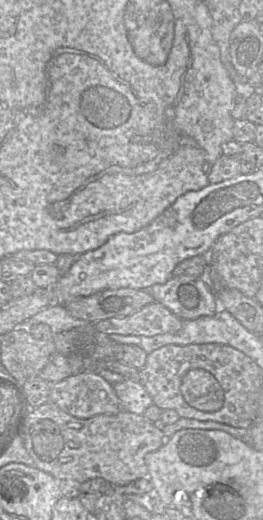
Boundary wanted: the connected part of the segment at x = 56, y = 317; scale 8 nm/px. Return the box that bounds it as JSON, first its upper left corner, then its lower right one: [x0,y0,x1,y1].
[16,305,94,334]

